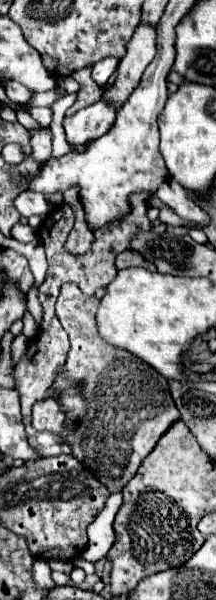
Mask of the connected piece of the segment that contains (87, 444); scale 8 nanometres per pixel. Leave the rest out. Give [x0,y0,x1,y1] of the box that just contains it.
[32,284,180,492]

